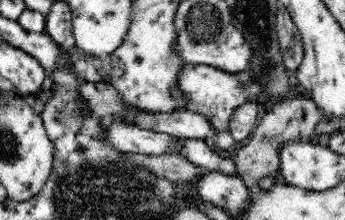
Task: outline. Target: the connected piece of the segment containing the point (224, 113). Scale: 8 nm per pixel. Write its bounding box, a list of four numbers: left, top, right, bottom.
[177,64,262,153]

